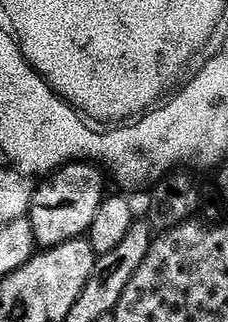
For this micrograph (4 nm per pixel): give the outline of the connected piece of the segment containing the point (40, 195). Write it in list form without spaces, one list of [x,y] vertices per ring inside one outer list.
[[[76,161],[60,167],[36,186],[35,196],[31,198],[29,218],[36,244],[40,248],[56,247],[88,234],[98,207],[105,198],[102,174],[104,172],[94,162]]]

